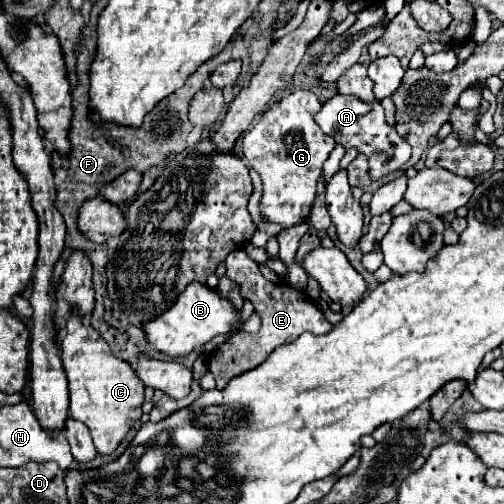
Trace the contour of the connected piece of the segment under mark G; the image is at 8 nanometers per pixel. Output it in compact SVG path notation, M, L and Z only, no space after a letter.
M293 91L281 101L269 105L259 121L243 135L243 155L247 163L261 175L263 195L259 201L261 217L269 223L293 227L305 223L315 199L317 181L323 163L335 149L335 141L319 131L313 115L321 103L311 91Z

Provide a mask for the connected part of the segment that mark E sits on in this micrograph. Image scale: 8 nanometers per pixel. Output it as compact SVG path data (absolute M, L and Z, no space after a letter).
M235 249L231 255L227 255L225 265L227 265L227 277L239 285L241 297L249 297L255 313L261 317L261 329L257 333L239 331L227 343L223 343L215 353L209 355L207 367L215 375L217 389L225 389L225 385L233 377L255 369L269 357L269 353L273 349L295 341L301 333L309 331L313 335L323 335L333 329L333 325L325 319L325 315L313 305L313 301L303 291L297 291L285 283L267 281L261 275L259 265L255 261L251 261L243 249Z

